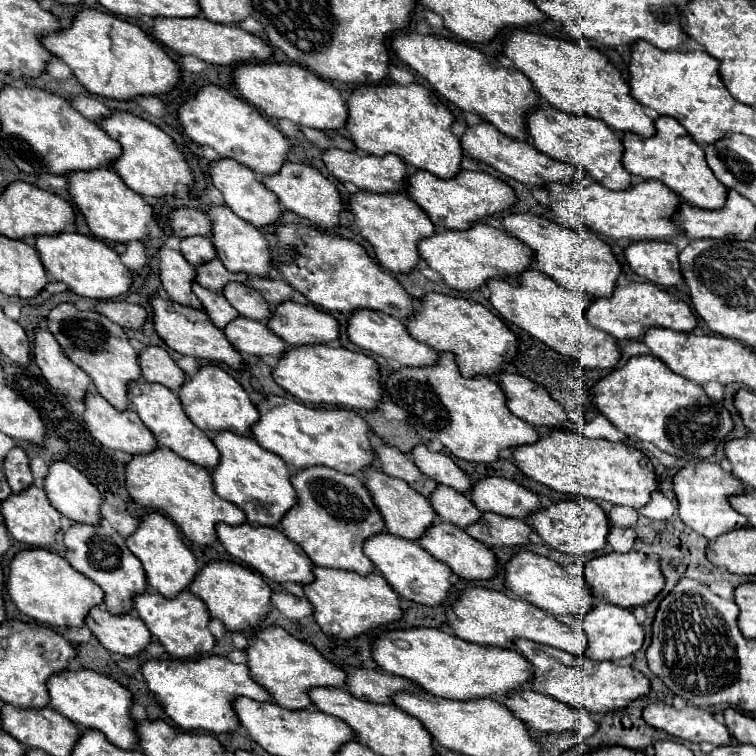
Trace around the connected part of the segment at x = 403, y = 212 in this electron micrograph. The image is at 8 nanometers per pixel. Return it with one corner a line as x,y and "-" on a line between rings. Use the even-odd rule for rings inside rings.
360,190
356,194
350,194
348,208
354,216
352,226
374,248
376,258
390,272
410,272
418,260
418,242
434,234
434,224
430,222
426,212
416,206
416,202
410,200
404,192
374,194

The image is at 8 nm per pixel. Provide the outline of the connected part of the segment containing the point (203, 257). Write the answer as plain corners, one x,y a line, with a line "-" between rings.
206,236
184,238
180,242
180,252
192,266
200,266
200,264
216,258
216,250
212,246
212,240

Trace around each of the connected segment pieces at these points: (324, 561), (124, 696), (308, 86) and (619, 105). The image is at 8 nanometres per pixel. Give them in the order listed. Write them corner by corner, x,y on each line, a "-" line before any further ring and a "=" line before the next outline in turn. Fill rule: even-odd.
310,466
290,478
298,504
282,518
282,530
302,546
316,566
342,568
358,574
374,572
374,564
364,556
362,542
384,530
384,520
372,504
372,498
358,476
342,474
324,466
=
62,670
48,680
50,704
56,712
70,718
80,728
96,728
100,730
108,742
118,748
134,748
138,744
138,736
134,732
134,720
130,718
132,694
120,686
118,682
94,672
94,670
=
244,62
234,68
232,78
240,96
272,118
288,118
298,126
320,130
338,130
348,118
346,102
342,100
340,92
330,82
322,80
300,64
=
516,28
504,40
504,54
530,78
534,90
554,108
598,118
616,132
634,132
638,136
654,134
652,118
646,116
642,104
628,94
628,82
610,64
610,60
586,40
558,40

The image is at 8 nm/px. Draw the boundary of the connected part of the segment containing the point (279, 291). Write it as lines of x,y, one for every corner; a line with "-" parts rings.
256,276
256,278
250,278
248,284
252,288
256,288
270,306
276,306
276,304
280,304
284,300
290,300
292,294
294,294
294,290
288,284
284,284
284,280
280,280
280,278

